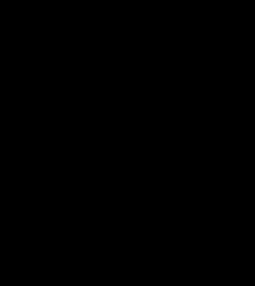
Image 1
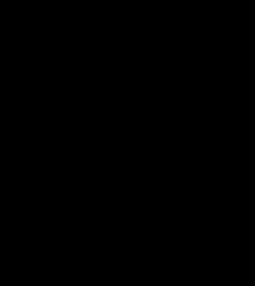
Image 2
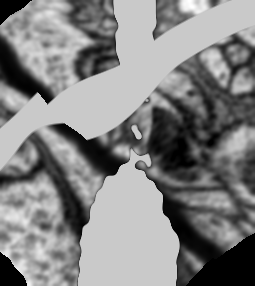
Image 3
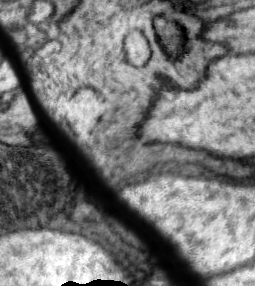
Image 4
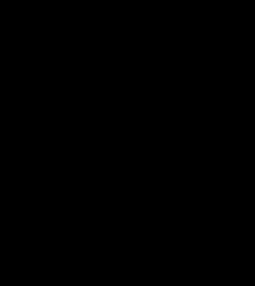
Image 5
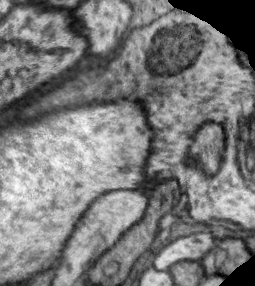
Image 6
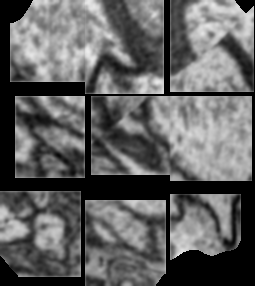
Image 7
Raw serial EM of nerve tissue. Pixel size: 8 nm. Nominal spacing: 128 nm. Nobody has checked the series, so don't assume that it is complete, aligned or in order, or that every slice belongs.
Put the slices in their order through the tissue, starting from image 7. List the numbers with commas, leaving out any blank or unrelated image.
7, 3, 6, 4

